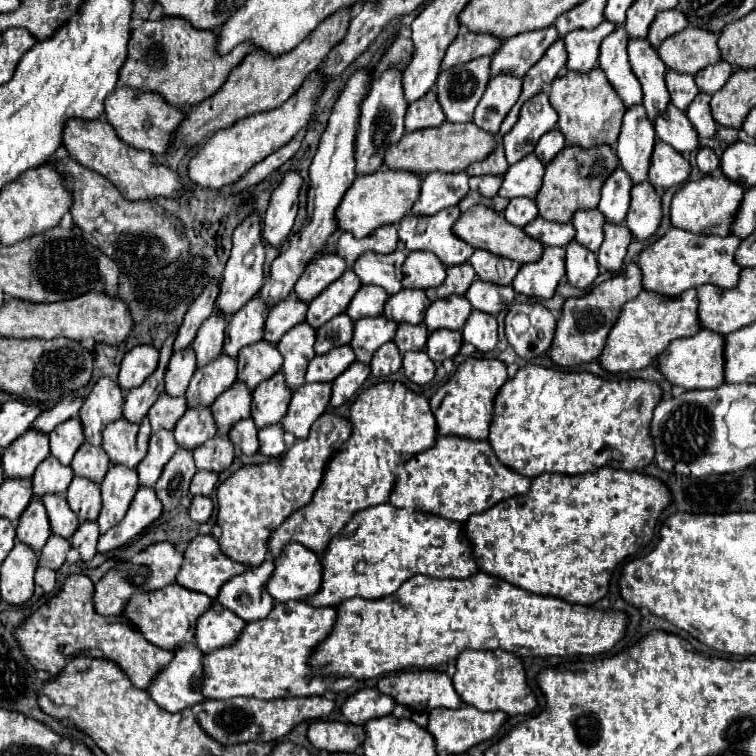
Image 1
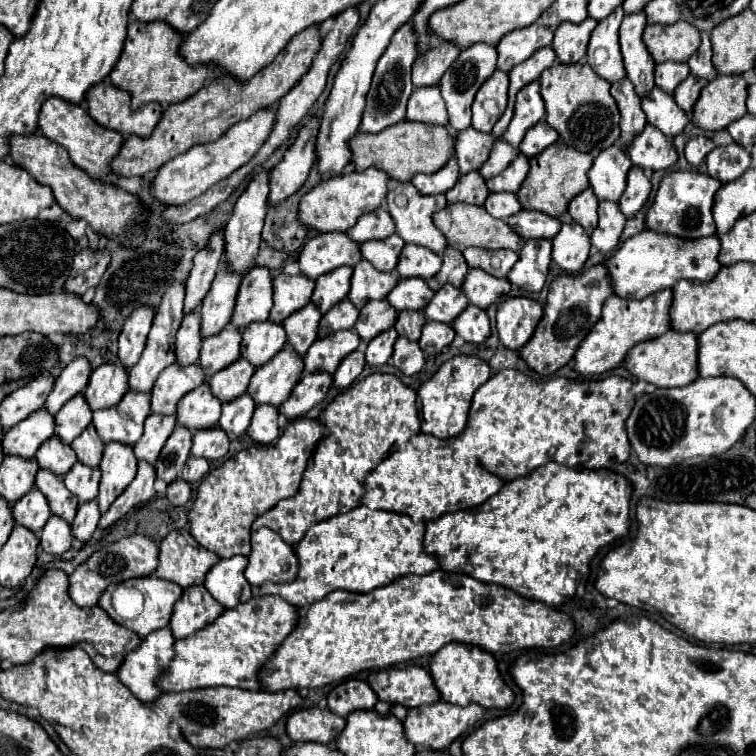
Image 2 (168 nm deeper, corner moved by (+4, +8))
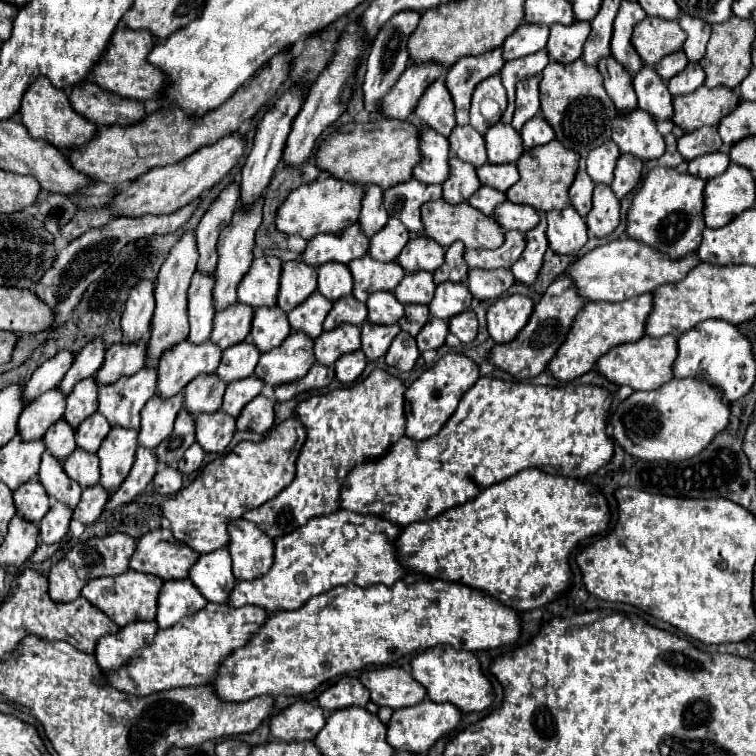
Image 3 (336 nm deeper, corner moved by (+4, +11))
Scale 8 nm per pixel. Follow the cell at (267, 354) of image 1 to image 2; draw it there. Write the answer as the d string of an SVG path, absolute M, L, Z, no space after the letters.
M254 322L242 330L240 356L246 358L252 366L262 366L272 360L286 344L286 334L280 324Z

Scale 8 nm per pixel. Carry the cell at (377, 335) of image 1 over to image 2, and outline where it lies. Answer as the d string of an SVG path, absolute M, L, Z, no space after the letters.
M370 300L356 320L356 332L364 344L376 338L380 332L394 326L398 312L386 300Z

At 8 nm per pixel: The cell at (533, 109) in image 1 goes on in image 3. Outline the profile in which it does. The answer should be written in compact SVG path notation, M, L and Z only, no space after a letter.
M534 75L518 81L516 85L516 111L512 119L512 127L516 131L520 131L522 125L540 111L538 83L540 83L540 75Z

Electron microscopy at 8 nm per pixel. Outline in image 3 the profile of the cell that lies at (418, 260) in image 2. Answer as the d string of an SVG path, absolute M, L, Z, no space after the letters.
M414 237L408 241L408 245L402 249L398 257L398 265L406 271L436 271L444 263L444 247L432 241L430 237Z

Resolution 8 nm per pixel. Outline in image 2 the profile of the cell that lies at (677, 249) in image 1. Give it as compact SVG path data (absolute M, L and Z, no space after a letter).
M642 230L628 238L604 264L610 270L614 292L622 298L626 294L634 298L646 298L654 292L672 288L678 280L714 280L718 274L718 252L720 252L720 238L718 234L702 240L678 240L676 236L664 236L660 232Z

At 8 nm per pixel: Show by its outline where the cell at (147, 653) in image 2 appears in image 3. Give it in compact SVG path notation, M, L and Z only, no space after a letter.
M132 621L130 625L120 627L120 633L110 633L110 635L102 637L102 641L98 641L98 649L94 651L96 663L98 663L104 671L122 667L122 665L128 663L140 649L144 649L144 647L148 647L148 645L152 643L156 631L158 631L158 625L156 625L154 621Z

